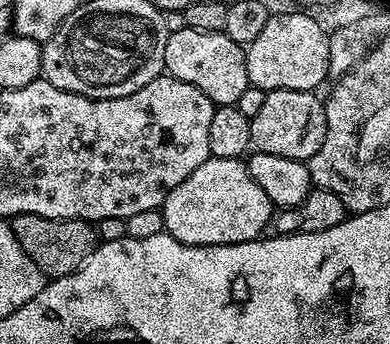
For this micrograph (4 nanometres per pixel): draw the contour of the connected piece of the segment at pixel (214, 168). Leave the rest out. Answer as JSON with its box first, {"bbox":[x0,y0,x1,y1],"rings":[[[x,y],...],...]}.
{"bbox":[160,158,276,246],"rings":[[[210,158],[184,184],[176,184],[160,208],[166,225],[165,233],[189,246],[227,246],[241,242],[253,242],[267,233],[270,219],[276,213],[273,202],[264,196],[264,188],[256,184],[250,175],[250,167],[242,158]]]}

